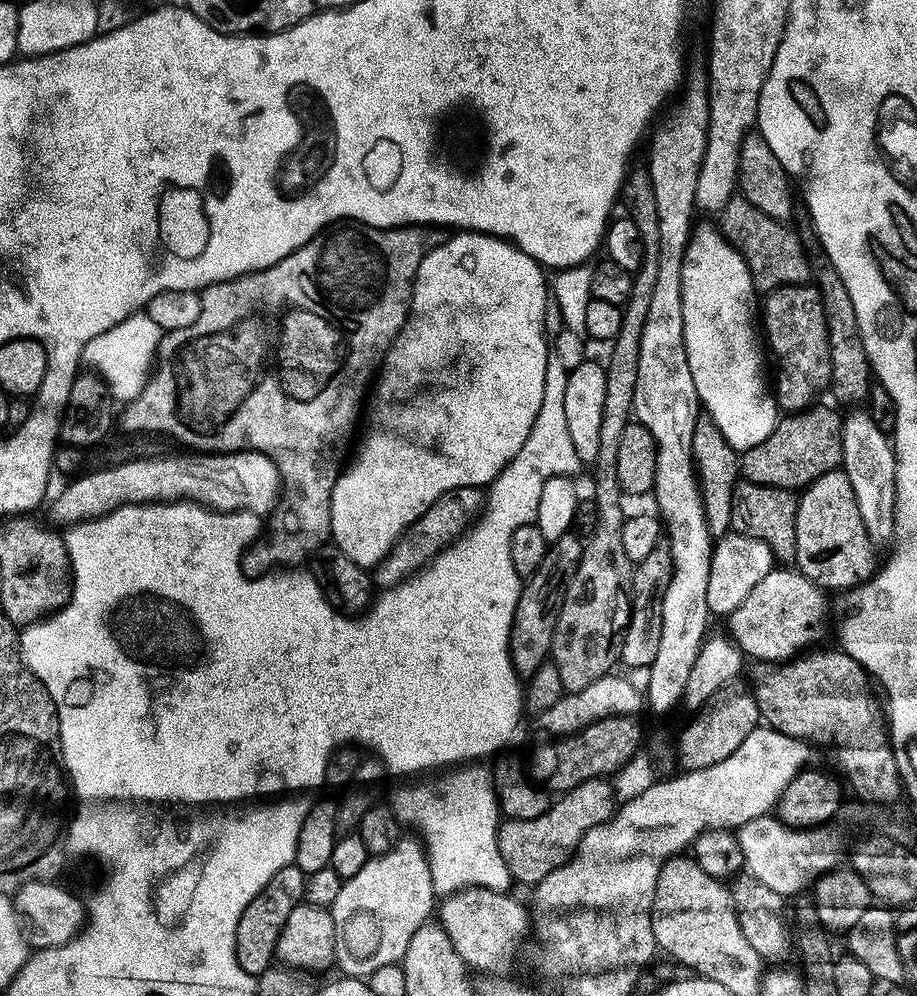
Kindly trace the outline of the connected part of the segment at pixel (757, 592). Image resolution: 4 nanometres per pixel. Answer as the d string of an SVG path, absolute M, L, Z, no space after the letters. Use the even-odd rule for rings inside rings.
M773 567L742 599L741 604L726 616L727 635L731 636L745 657L755 661L791 660L819 645L819 640L827 634L828 600L824 596L827 596L825 589L810 582L810 578L803 576L795 567Z

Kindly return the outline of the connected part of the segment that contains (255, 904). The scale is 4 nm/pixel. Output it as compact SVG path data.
M294 866L278 870L274 873L274 878L270 878L270 882L266 882L264 889L250 902L250 906L242 910L236 931L236 961L242 970L246 970L246 974L260 978L264 971L265 975L273 967L282 928L290 917L290 912L305 899L304 883L306 877L302 870Z

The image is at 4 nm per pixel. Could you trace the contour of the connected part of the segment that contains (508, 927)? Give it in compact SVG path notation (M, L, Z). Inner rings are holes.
M462 888L455 893L454 898L444 898L439 901L438 916L439 912L438 923L449 935L454 950L458 952L462 962L469 969L474 970L474 968L477 968L480 974L492 974L497 971L496 956L504 956L500 960L501 966L504 968L510 967L512 960L508 956L514 955L519 950L520 943L528 936L528 922L530 926L529 909L527 912L508 892L495 892L489 888Z

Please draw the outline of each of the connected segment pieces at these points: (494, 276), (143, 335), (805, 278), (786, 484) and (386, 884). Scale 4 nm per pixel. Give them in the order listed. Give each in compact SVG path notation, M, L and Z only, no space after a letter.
M460 230L455 235L459 240L464 240L464 244L468 244L468 248L472 248L472 244L486 244L488 246L488 268L480 268L480 272L488 272L488 276L480 276L480 280L456 280L456 284L452 284L452 276L448 276L448 272L436 272L436 268L440 268L440 264L428 264L428 259L424 256L422 266L418 266L418 274L412 282L412 309L408 311L408 320L400 332L456 332L456 364L488 364L488 380L383 380L379 375L375 377L374 387L370 392L372 409L369 412L367 409L366 412L368 425L364 428L364 441L361 442L356 457L354 457L354 452L334 482L332 501L330 502L331 543L340 548L342 554L346 554L346 558L350 558L365 570L375 569L376 565L380 563L380 559L396 545L399 536L414 521L422 518L422 514L426 514L426 510L430 510L430 506L434 506L434 502L438 498L442 498L442 494L446 494L446 490L479 488L491 484L497 474L513 460L515 454L518 454L518 450L526 442L526 438L529 437L530 430L533 428L534 420L538 416L539 407L542 406L544 380L546 380L548 353L550 351L550 346L545 340L545 310L550 301L550 286L543 265L537 263L531 253L524 252L514 244L499 237L488 236L485 232Z
M143 311L136 312L130 318L118 322L118 326L110 326L110 330L98 334L98 338L90 341L84 347L83 363L108 384L108 391L117 401L133 400L144 389L154 367L161 335L154 318Z
M734 194L726 206L718 213L718 227L732 245L742 254L750 270L752 286L757 293L767 294L776 288L791 284L807 284L813 279L814 267L808 261L808 252L800 241L800 236L783 220L770 218L752 206L748 199Z
M813 403L812 407L800 412L781 415L774 430L770 430L770 438L739 453L740 476L762 486L803 490L822 478L822 474L837 471L842 465L844 416L836 413L835 407L827 408L820 403Z
M415 835L406 836L382 855L369 858L358 874L339 885L330 903L336 931L334 964L344 976L367 978L381 966L400 964L414 932L433 915L438 894L432 888L428 854Z

